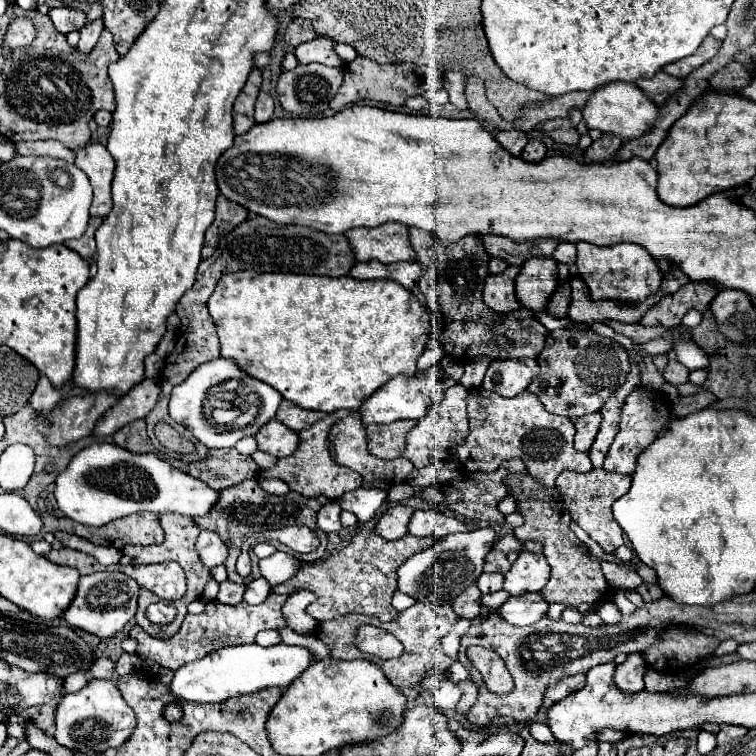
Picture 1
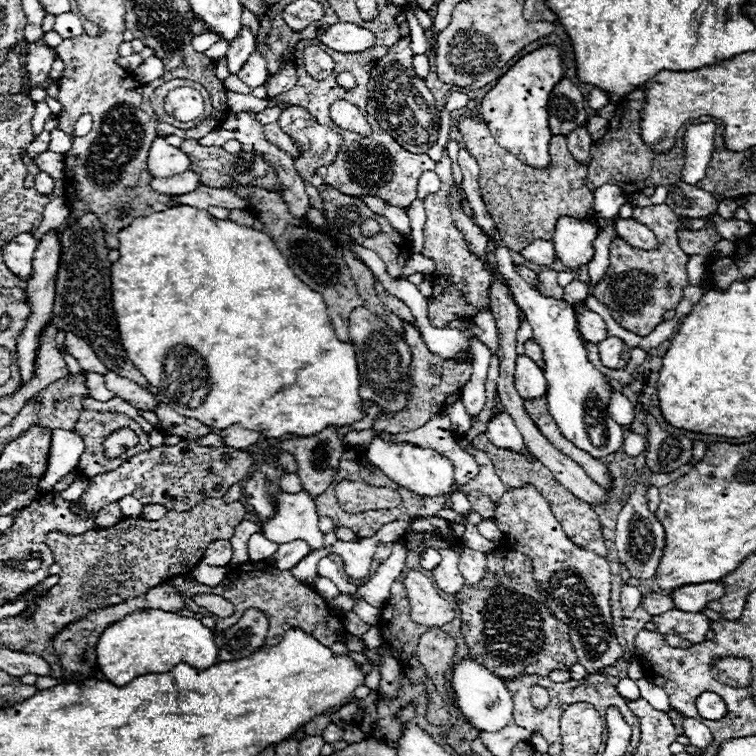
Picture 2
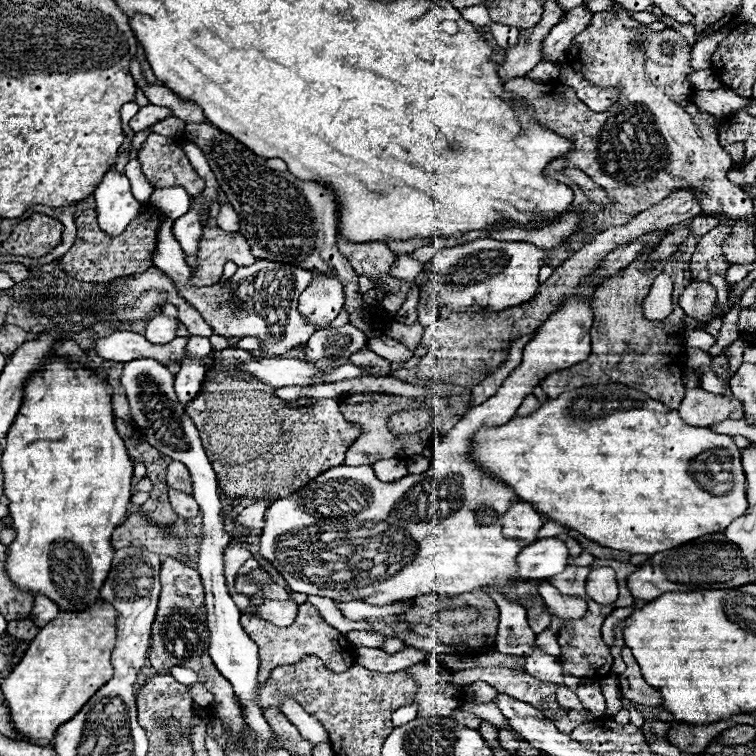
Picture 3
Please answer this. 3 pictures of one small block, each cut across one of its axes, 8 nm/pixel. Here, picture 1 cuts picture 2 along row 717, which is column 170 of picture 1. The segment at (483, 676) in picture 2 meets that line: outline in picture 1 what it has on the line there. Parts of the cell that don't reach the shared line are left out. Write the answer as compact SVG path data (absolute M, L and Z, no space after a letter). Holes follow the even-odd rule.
M96 442L80 450L54 482L54 498L66 518L88 526L104 526L134 512L178 512L204 516L218 498L218 492L204 482L172 468L156 454L130 454L122 446Z

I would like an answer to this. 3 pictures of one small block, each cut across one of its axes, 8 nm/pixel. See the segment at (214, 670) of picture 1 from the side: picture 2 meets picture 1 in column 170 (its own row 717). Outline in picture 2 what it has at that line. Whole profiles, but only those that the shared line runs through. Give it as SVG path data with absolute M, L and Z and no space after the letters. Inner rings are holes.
M682 716L682 728L684 728L684 736L690 738L690 744L692 746L700 746L702 750L712 742L712 734L710 730L698 720L698 718L688 718L688 716Z

